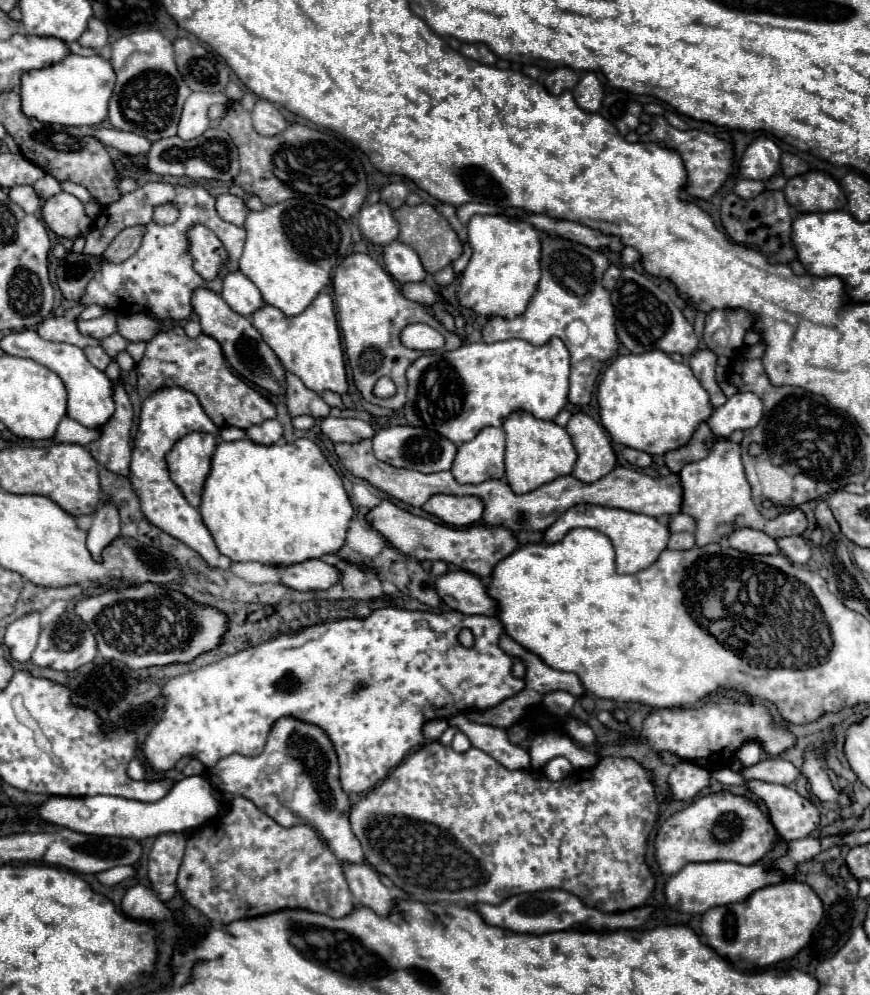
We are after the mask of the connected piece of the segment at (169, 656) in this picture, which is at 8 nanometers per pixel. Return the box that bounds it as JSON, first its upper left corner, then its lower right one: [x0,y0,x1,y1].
[74,582,226,668]

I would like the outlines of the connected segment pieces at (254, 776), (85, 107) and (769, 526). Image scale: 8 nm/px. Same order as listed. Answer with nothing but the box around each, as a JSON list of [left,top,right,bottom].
[[206,716,364,864],[22,54,114,126],[680,440,808,546]]

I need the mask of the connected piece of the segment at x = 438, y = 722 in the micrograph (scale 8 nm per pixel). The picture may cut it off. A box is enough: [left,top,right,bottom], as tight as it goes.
[424,718,448,740]

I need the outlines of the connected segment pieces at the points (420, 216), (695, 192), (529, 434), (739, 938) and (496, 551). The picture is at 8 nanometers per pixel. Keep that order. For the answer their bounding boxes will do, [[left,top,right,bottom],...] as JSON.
[[394,204,462,274],[646,116,732,200],[504,412,576,494],[700,880,823,966],[366,500,518,580]]

